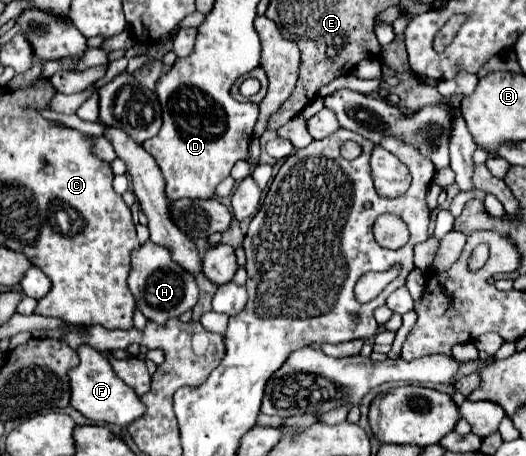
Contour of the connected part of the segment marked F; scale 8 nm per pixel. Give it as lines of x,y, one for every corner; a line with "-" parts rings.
82,344
78,350
80,362
78,366
68,370
70,376
70,406
74,406
80,414
84,414
88,420
94,422
108,422
122,428
128,428
130,422
134,422
138,416
142,416
144,404
140,398
132,392
130,386
126,386
110,368
110,362
104,354
90,348
88,344

